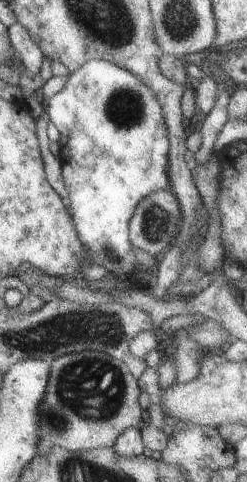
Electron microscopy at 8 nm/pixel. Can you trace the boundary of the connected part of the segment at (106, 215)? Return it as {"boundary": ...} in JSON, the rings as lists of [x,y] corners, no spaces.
{"boundary":[[[91,60],[81,69],[68,75],[65,87],[45,100],[50,122],[57,127],[61,141],[62,176],[69,193],[71,215],[79,241],[85,245],[93,265],[107,269],[109,274],[126,277],[141,271],[129,239],[129,222],[141,199],[153,191],[171,192],[169,181],[169,140],[163,109],[157,95],[143,85],[135,75],[107,60]]]}

